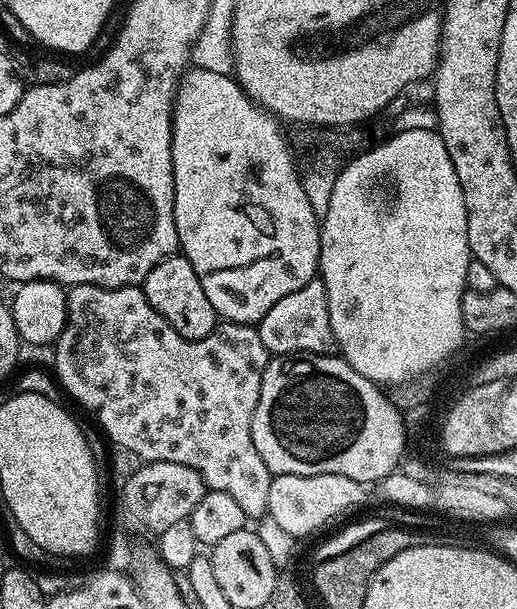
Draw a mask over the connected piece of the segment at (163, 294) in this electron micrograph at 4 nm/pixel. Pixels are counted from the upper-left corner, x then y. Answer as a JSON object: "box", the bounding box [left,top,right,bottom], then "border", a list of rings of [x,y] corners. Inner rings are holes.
{"box":[141,255,217,341],"border":[[[176,255],[157,263],[157,267],[153,267],[153,271],[149,271],[149,275],[143,280],[141,288],[149,304],[185,340],[200,341],[216,329],[217,314],[213,303],[209,303],[205,287],[201,287],[201,279],[197,279],[197,271],[193,271],[193,263],[189,263],[187,257]]]}

